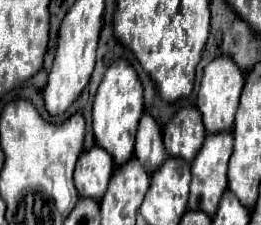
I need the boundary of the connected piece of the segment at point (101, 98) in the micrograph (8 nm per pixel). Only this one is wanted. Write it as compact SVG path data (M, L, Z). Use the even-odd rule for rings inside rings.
M119 59L107 69L107 73L97 89L97 95L93 99L95 141L115 159L117 167L127 163L133 157L135 135L137 135L137 125L139 125L141 115L143 115L143 87L141 87L139 75L131 63Z

